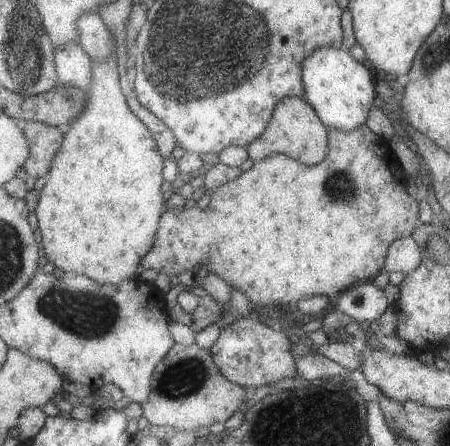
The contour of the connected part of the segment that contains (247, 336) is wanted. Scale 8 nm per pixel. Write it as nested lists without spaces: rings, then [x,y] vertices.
[[[245,314],[243,319],[229,326],[212,347],[212,354],[221,371],[233,383],[248,390],[268,385],[272,387],[281,379],[298,375],[297,359],[293,357],[293,343],[286,331],[276,330],[266,323]]]

